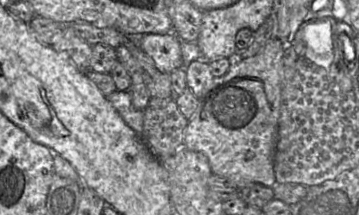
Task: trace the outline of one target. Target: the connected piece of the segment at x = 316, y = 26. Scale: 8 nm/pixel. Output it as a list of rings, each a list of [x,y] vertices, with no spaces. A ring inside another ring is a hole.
[[[331,17],[306,23],[302,29],[302,39],[306,47],[319,56],[325,56],[334,50],[336,20]]]

